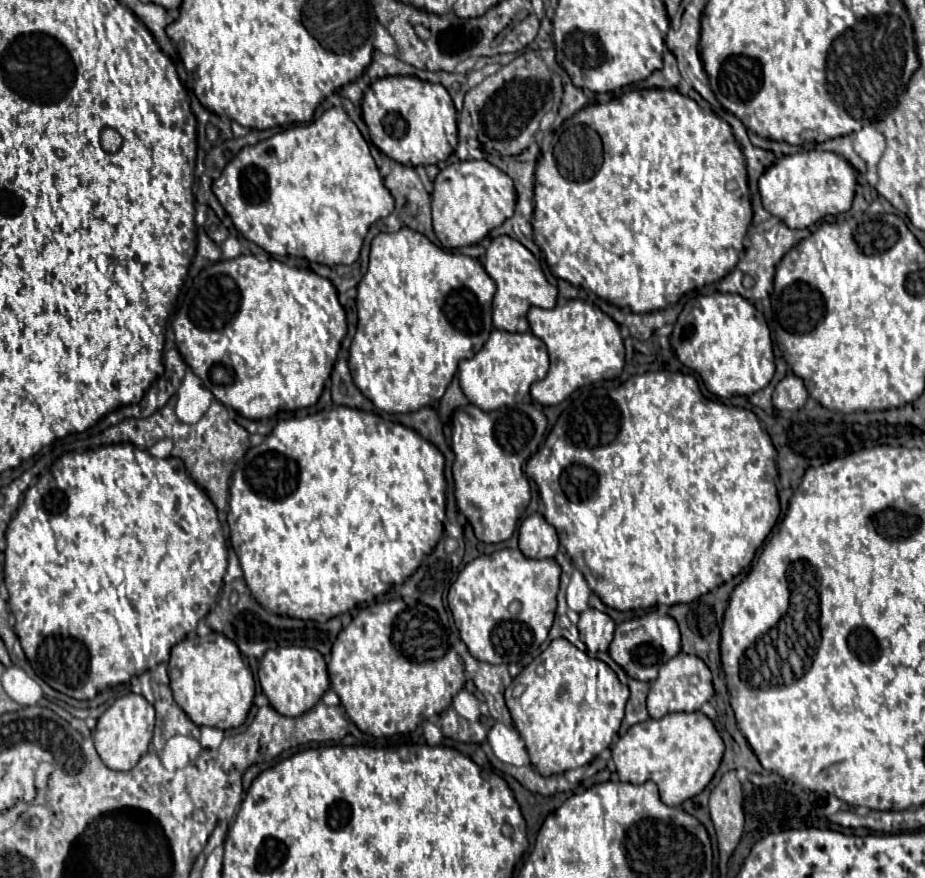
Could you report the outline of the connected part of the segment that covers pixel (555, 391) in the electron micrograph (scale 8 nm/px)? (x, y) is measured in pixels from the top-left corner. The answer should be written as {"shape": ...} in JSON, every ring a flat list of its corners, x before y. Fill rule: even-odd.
{"shape":[[571,299,565,305,557,305,553,309,531,307,527,319,531,333,547,345,551,359,547,377,531,385,531,397,541,405,557,405,579,387,621,375,625,365,625,347,619,325,599,307,587,305,581,299]]}

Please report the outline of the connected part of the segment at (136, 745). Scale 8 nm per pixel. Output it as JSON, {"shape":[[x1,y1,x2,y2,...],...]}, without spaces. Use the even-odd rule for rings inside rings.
{"shape":[[127,693,99,717,97,727,93,731,93,741,99,757,109,769,115,771,129,771,135,767,139,757,147,753,151,737,153,737,155,728,155,709,143,695,137,693]]}

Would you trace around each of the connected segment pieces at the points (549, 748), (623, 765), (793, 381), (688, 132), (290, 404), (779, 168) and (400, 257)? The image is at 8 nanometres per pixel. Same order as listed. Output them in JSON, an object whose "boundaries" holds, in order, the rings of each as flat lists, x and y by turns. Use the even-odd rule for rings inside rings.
{"boundaries":[[[553,639,505,691,513,725,543,777,587,765,607,749,619,731,627,697,627,685,617,679,611,667,579,651,567,639]],[[701,711,671,713,661,719,647,719,633,725,611,747,617,775,625,783,645,783,647,779,659,785,663,803,677,807,683,801,699,795,713,779,723,759,723,739,715,725]],[[787,373,785,379,781,379,773,391,773,405,779,411,797,411,805,405,805,401,807,389,803,385,803,379,793,373]],[[677,89,629,91,607,103,590,103,577,115,567,119,561,127,561,135,559,135,559,141,555,143,555,147,551,151,545,151,539,157,539,163,535,169,533,201,535,206,532,216,534,240,545,253,545,259,552,274,576,287,583,285,584,289,597,293,601,299,609,301,611,305,627,307,633,313,665,309,667,305,677,303,681,299,681,295,685,295,687,291,693,291,693,289,699,289,703,285,723,279,739,261,739,255,743,253,743,239,745,239,747,227,753,219,749,187,747,187,745,157,741,153,739,143,733,137,731,125,712,110,699,107,691,97,681,95]],[[239,255,235,259,221,259,215,263,205,265,193,279,191,283,187,281,187,285,183,285,179,299,175,303,175,317,171,321,173,333,175,333,175,343,179,353,183,355,185,363,195,371,195,375,203,381,203,385,225,405,235,409,239,415,247,417,247,419,265,419,265,417,273,417,277,415,281,409,287,411,295,411,295,409,303,409,303,407,311,407,319,401,325,381,331,375,333,363,337,359,337,351,341,345,341,339,347,333,347,321,345,321,345,310,341,303,337,301,337,290,329,279,319,277,310,269,302,269,297,267,289,267,274,258,259,259,256,255]],[[801,151,781,157,759,179,763,207,779,217,789,229,805,229,825,215,837,215,851,209,855,195,855,169,839,155,829,151]],[[401,227,397,233,379,233,371,241,367,273,357,285,359,321,349,347,349,369,359,391,385,413,411,413,439,401,459,361,471,359,491,335,493,295,495,283,477,259,445,251,409,227]]]}

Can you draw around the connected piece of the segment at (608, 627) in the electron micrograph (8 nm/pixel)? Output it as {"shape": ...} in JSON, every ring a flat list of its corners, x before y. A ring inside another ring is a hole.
{"shape":[[589,607,587,611,581,613,577,629,579,629,581,641,587,645,587,653,597,655,597,653,607,651,607,647,613,639,615,621,607,613,601,613,601,611]]}

